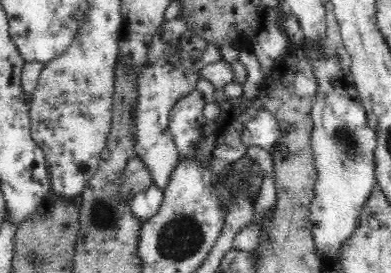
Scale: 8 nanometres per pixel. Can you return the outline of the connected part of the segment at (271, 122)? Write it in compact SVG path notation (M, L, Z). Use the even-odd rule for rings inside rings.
M264 107L247 122L241 139L249 146L260 146L266 150L273 148L277 140L281 138L281 130L278 120Z

